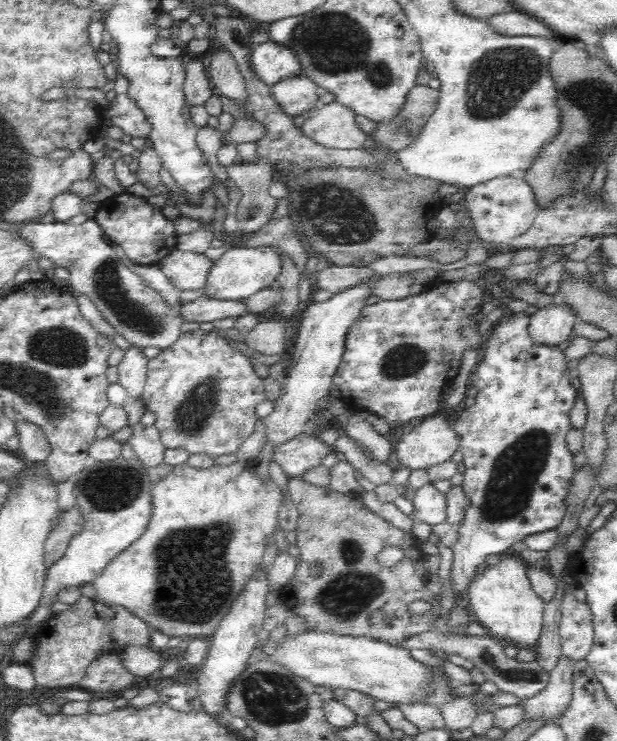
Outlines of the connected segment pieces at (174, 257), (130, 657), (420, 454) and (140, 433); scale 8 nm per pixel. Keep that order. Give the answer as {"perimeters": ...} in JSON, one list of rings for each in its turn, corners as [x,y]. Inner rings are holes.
{"perimeters":[[[[174,249],[158,263],[160,270],[178,290],[198,291],[204,288],[213,262],[204,253]]],[[[148,646],[128,647],[117,654],[123,665],[134,676],[150,676],[163,667],[161,654],[158,652],[152,646]]],[[[435,414],[425,418],[408,434],[403,434],[394,448],[393,456],[402,466],[418,470],[450,461],[459,451],[458,434],[448,420]]],[[[140,422],[132,427],[129,443],[138,460],[146,467],[161,465],[167,448],[162,444],[159,430],[155,426],[144,427]]]]}

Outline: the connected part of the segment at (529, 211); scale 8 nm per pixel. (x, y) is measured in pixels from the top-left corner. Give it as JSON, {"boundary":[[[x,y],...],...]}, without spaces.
{"boundary":[[[515,177],[494,178],[494,180],[465,189],[462,207],[474,238],[480,239],[487,248],[509,246],[513,240],[530,230],[539,213],[538,203],[531,186],[523,179]]]}

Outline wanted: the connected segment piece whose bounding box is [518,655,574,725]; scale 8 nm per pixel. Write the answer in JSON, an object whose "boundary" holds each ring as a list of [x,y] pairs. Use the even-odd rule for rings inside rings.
{"boundary":[[[562,655],[558,664],[549,672],[546,688],[518,702],[522,707],[520,721],[542,721],[544,725],[559,724],[561,716],[568,710],[573,695],[572,668],[574,661]]]}

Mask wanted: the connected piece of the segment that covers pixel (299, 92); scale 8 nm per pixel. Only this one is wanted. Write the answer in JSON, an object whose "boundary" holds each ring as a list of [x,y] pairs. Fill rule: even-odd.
{"boundary":[[[304,74],[277,82],[270,91],[282,110],[293,118],[316,107],[320,93],[319,86]]]}

